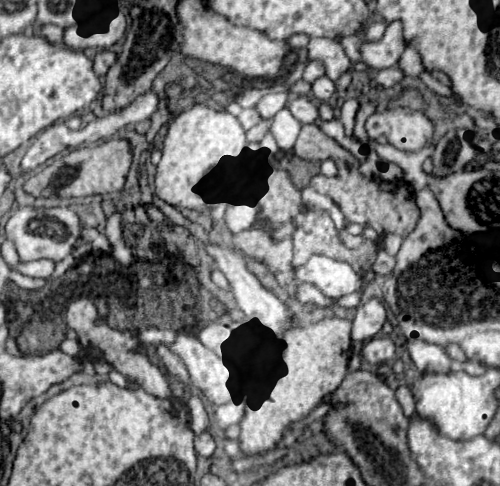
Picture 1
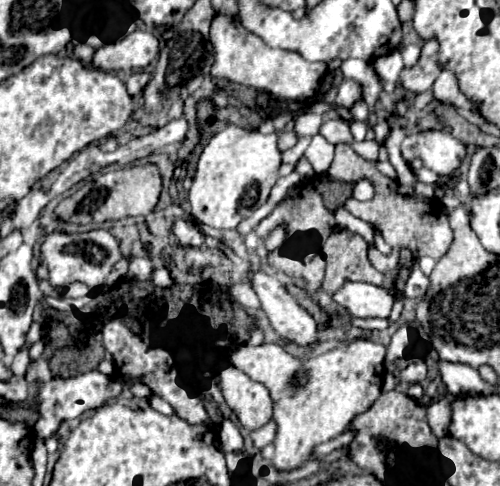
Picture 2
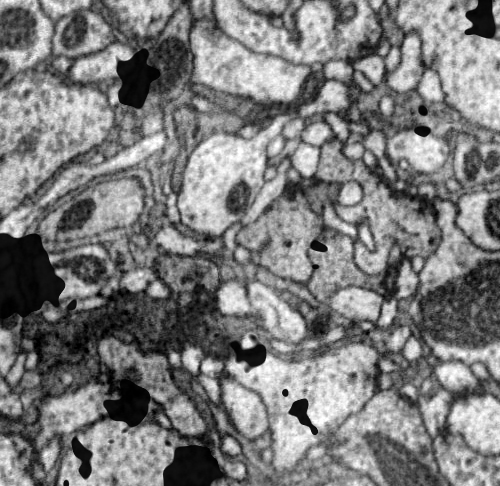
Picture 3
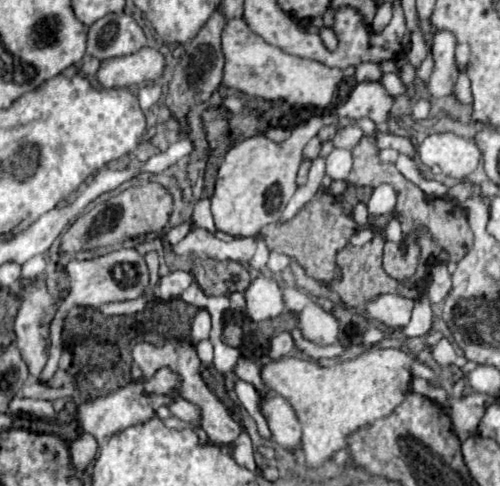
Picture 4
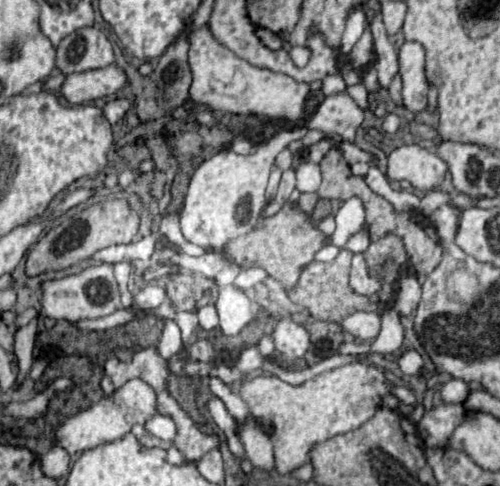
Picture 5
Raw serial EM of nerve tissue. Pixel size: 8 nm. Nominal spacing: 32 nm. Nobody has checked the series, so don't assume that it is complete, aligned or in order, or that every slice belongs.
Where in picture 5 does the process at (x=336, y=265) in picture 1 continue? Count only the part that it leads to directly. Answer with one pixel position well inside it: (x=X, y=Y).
(x=365, y=325)

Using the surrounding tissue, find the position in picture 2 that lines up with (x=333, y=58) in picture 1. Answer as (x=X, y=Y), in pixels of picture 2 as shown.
(x=367, y=80)

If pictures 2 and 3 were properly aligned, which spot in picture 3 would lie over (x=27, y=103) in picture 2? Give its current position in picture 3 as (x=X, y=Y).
(x=10, y=119)

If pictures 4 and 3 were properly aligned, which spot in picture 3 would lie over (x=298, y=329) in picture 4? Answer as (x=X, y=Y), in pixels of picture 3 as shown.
(x=266, y=325)

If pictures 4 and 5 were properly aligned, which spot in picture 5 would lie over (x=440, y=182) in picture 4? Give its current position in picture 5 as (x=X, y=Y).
(x=409, y=196)

